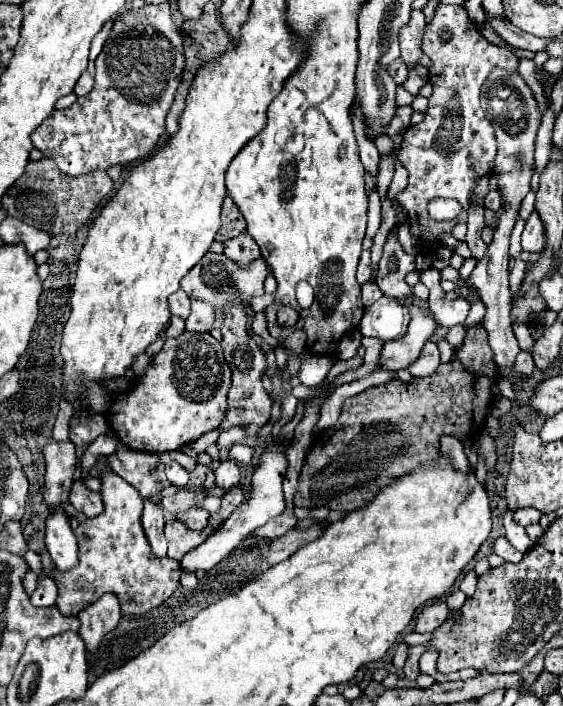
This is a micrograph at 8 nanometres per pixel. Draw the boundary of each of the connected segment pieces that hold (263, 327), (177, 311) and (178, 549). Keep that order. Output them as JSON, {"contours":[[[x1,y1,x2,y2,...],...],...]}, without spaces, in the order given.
{"contours":[[[263,312,254,315,250,326,253,334,260,336,263,341,271,345,271,347,275,347,275,338,273,338,267,330,266,317]],[[181,289,175,291,175,293,169,297,171,315,177,315,177,317,187,319,187,315,189,315,189,305,191,305,191,301,189,301,189,297,187,297]],[[171,519,165,523,165,537,169,543,167,555,171,559,181,559,189,549,195,549,201,541,205,541,203,533,193,533,185,523,179,519]]]}

